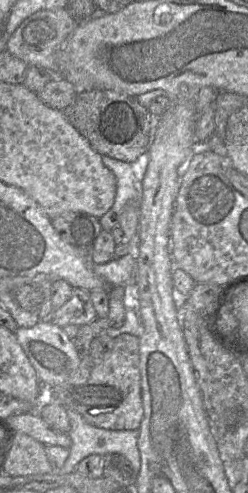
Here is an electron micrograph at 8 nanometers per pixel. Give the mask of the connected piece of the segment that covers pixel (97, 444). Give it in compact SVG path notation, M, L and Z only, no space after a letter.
M66 409L70 430L71 445L69 456L64 465L54 468L51 473L71 473L76 470L78 463L88 455L106 455L118 453L125 456L136 473L141 467L141 457L138 449L139 429L109 430L98 428L88 423L78 412Z

